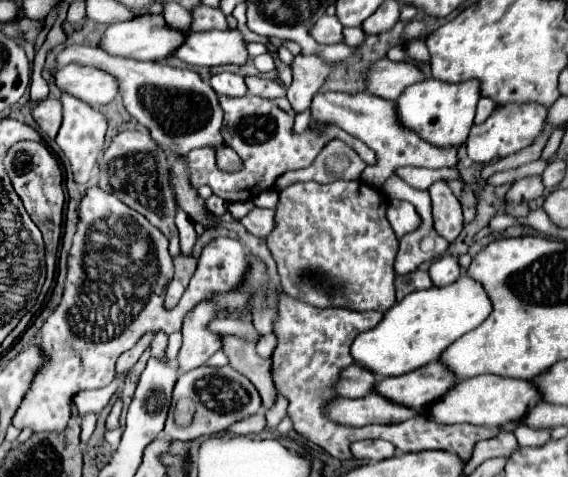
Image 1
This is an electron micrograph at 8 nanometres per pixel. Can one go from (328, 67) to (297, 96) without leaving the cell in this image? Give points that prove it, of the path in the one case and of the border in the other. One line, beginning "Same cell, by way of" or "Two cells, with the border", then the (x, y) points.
Same cell, by way of (300, 89)

